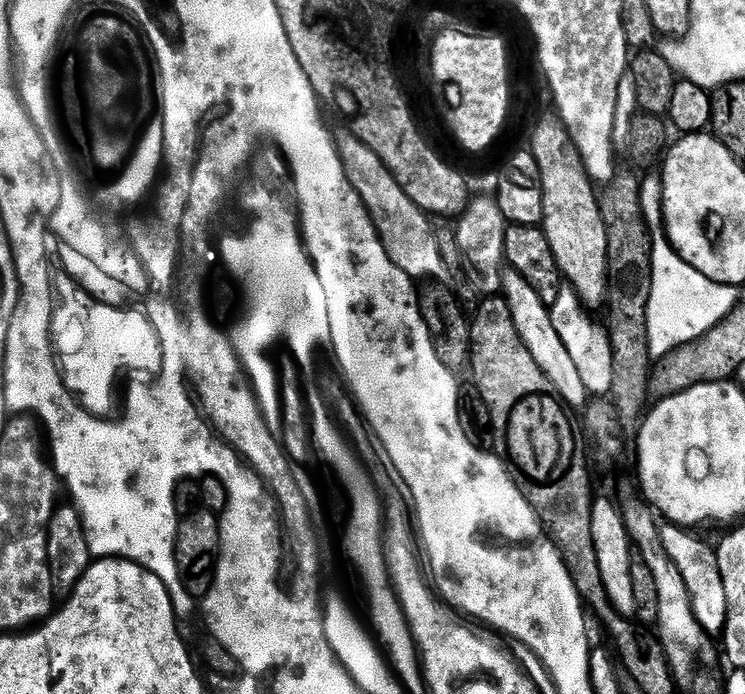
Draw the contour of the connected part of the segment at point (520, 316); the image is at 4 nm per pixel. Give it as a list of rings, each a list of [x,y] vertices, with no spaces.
[[[509,271],[503,277],[502,292],[512,311],[514,324],[518,326],[518,334],[526,342],[526,348],[530,350],[530,354],[534,354],[534,360],[538,362],[538,366],[542,366],[546,378],[554,382],[554,390],[558,390],[558,394],[565,402],[574,402],[574,392],[578,392],[580,398],[590,396],[586,386],[582,386],[582,378],[578,375],[578,369],[574,367],[574,361],[567,353],[566,346],[562,346],[562,338],[558,338],[558,330],[554,330],[549,305],[544,304],[542,298],[538,298],[530,282],[526,282],[522,274]]]

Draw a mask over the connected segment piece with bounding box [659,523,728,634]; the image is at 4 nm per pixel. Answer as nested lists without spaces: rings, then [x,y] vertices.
[[[676,524],[659,525],[660,541],[673,566],[682,574],[682,582],[686,584],[688,597],[692,603],[692,612],[696,621],[700,623],[705,633],[723,633],[724,624],[728,620],[728,607],[726,606],[726,589],[722,586],[722,570],[718,570],[716,549],[710,543],[691,536],[684,528]]]

